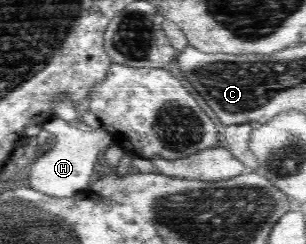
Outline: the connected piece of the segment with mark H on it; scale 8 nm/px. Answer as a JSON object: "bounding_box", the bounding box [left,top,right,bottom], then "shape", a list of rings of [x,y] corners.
{"bounding_box":[28,118,114,198],"shape":[[[54,118],[48,120],[42,128],[56,137],[54,146],[33,161],[28,184],[30,187],[55,198],[67,198],[82,189],[88,189],[97,176],[94,170],[98,164],[98,153],[114,145],[110,134],[101,127],[92,132],[83,132],[73,123]]]}

